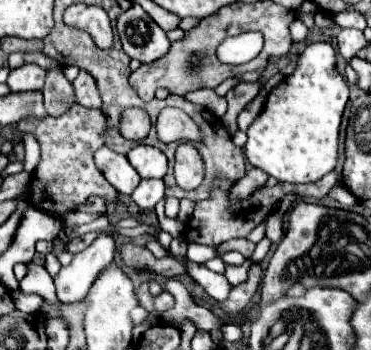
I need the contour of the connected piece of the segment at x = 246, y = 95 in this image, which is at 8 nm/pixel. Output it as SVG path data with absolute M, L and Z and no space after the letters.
M241 81L241 83L237 83L227 95L225 95L225 99L227 99L227 103L229 103L229 109L227 109L227 113L223 115L223 125L225 125L225 129L229 131L229 135L233 135L235 131L237 131L237 115L239 115L239 111L243 111L245 109L245 105L249 105L253 99L255 99L255 95L259 93L259 81L255 81L255 83L249 83L249 81Z

